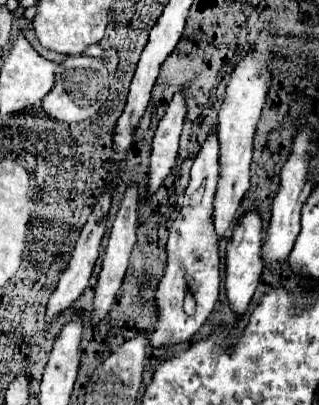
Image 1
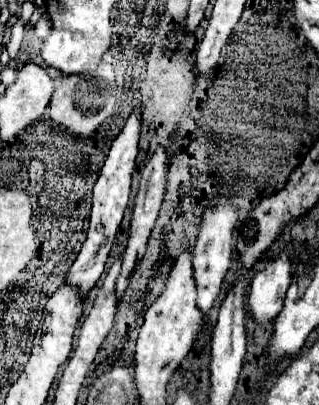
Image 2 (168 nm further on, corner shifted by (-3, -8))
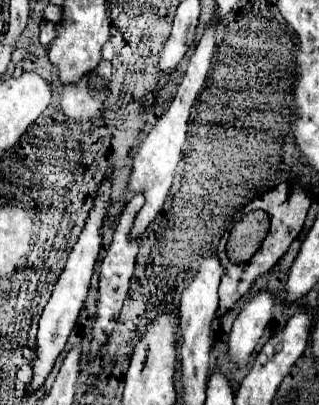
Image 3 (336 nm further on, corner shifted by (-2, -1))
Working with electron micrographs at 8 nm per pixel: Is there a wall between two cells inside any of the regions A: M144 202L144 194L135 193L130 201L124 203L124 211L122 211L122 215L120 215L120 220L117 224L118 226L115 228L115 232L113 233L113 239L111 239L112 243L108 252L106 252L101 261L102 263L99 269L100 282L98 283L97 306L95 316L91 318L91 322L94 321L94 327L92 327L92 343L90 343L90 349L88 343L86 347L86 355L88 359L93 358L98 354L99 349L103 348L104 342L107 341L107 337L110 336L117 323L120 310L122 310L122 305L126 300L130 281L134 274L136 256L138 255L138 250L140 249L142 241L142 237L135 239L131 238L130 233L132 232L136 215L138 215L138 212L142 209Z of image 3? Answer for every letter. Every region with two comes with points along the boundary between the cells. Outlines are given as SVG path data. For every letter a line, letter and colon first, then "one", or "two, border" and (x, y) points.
A: one

